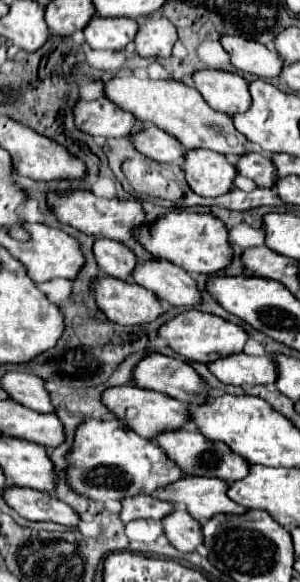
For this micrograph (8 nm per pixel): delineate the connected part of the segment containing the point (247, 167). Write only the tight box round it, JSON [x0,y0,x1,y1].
[237,153,279,189]

